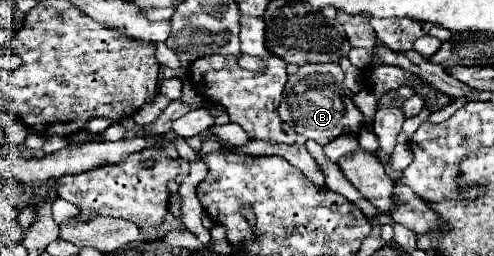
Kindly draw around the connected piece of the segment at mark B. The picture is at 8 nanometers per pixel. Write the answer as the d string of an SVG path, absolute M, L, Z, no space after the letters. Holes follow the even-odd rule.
M305 64L297 70L297 74L289 76L283 88L283 100L279 106L279 116L287 124L291 122L293 128L317 144L325 146L333 142L337 136L345 134L359 134L363 126L363 114L355 108L349 92L343 88L345 74L339 64ZM323 94L323 96L317 96Z

